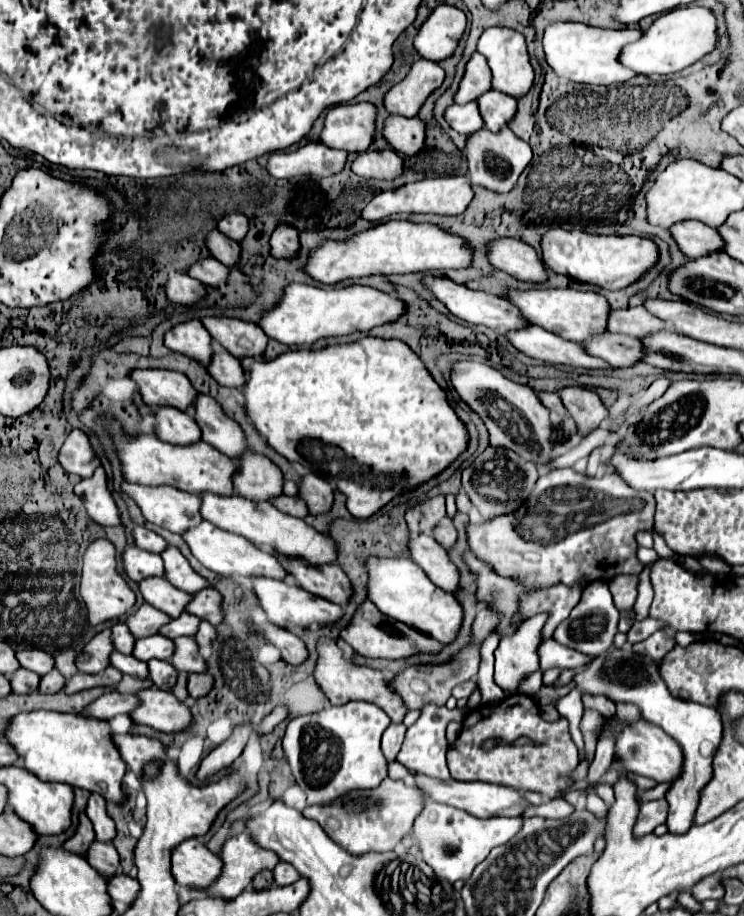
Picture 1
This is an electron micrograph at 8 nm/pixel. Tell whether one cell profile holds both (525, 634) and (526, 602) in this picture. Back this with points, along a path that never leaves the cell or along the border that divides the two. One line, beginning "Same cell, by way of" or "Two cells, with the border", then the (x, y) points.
Two cells, with the border (523, 621), (529, 619), (531, 616), (547, 613), (549, 615), (549, 618), (547, 618), (547, 623), (543, 628), (543, 638), (545, 640)

